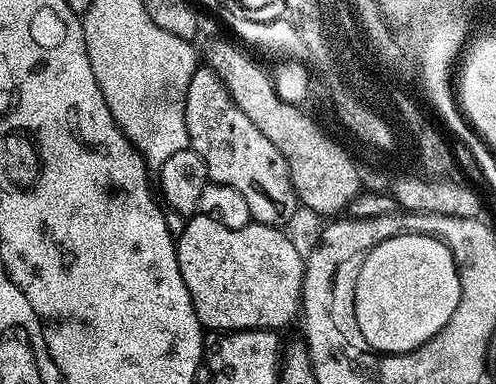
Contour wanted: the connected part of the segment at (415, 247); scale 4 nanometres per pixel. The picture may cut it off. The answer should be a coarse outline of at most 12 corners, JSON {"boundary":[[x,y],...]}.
{"boundary":[[406,232],[373,247],[354,294],[360,333],[402,354],[459,304],[451,251]]}

